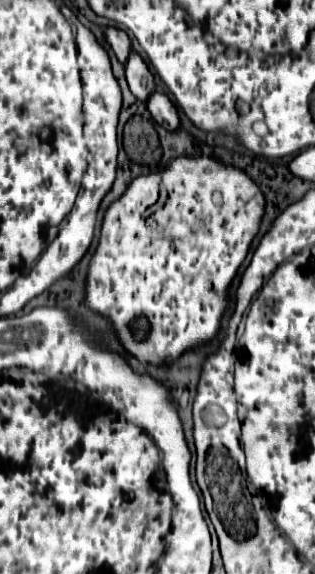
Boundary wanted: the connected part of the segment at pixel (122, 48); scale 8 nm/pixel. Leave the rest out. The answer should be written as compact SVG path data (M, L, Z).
M106 28L104 36L106 36L106 42L112 46L112 50L114 50L116 58L118 58L118 60L124 64L126 56L130 54L130 38L128 38L128 34L126 34L124 30Z

